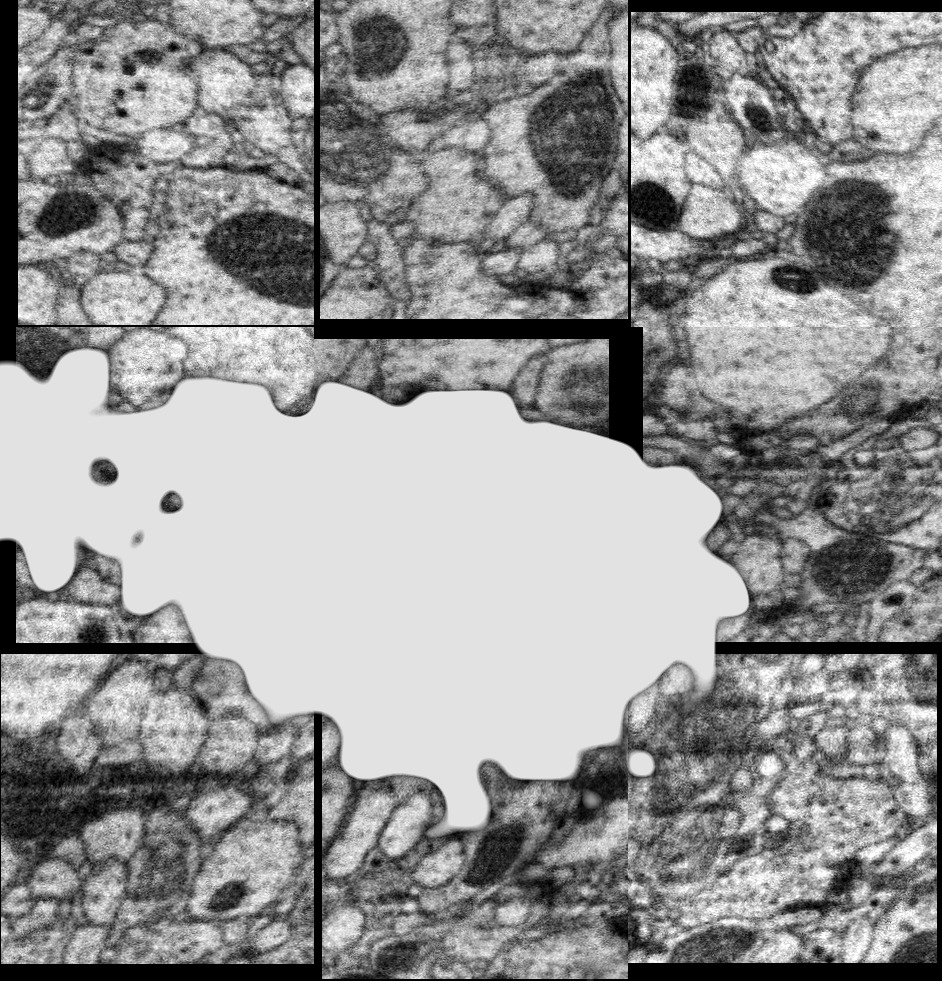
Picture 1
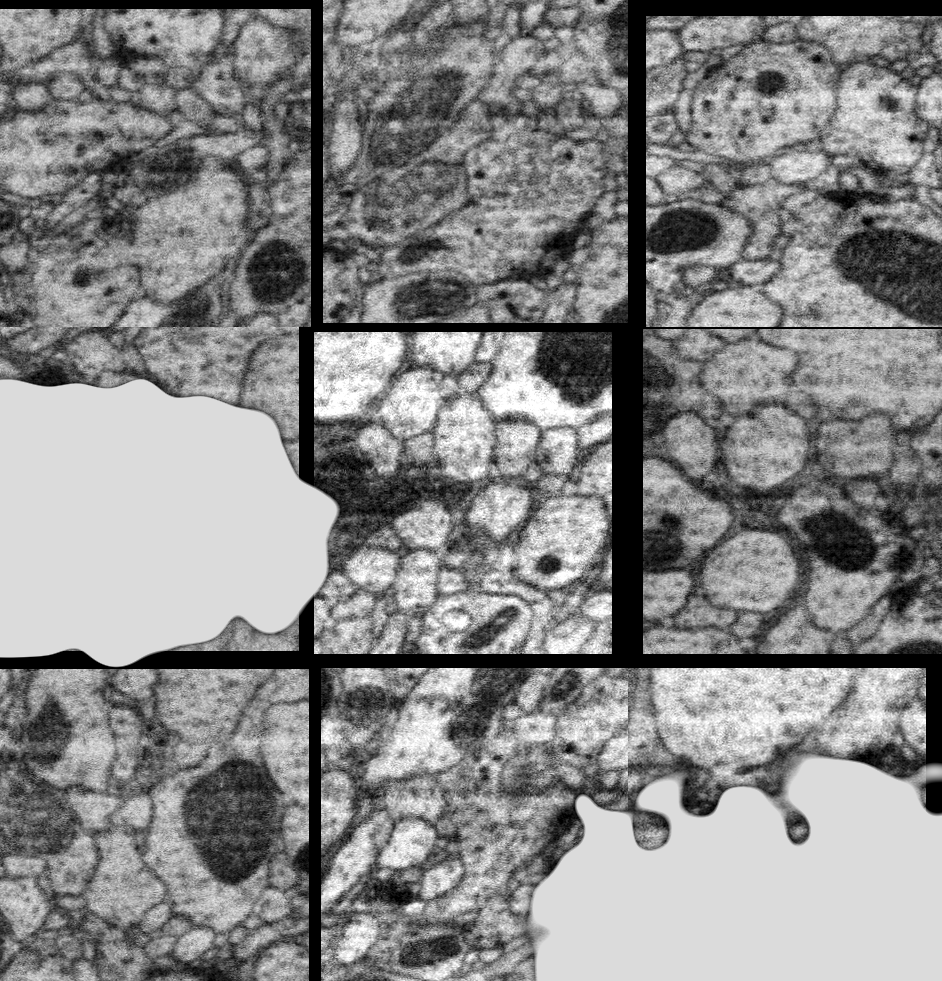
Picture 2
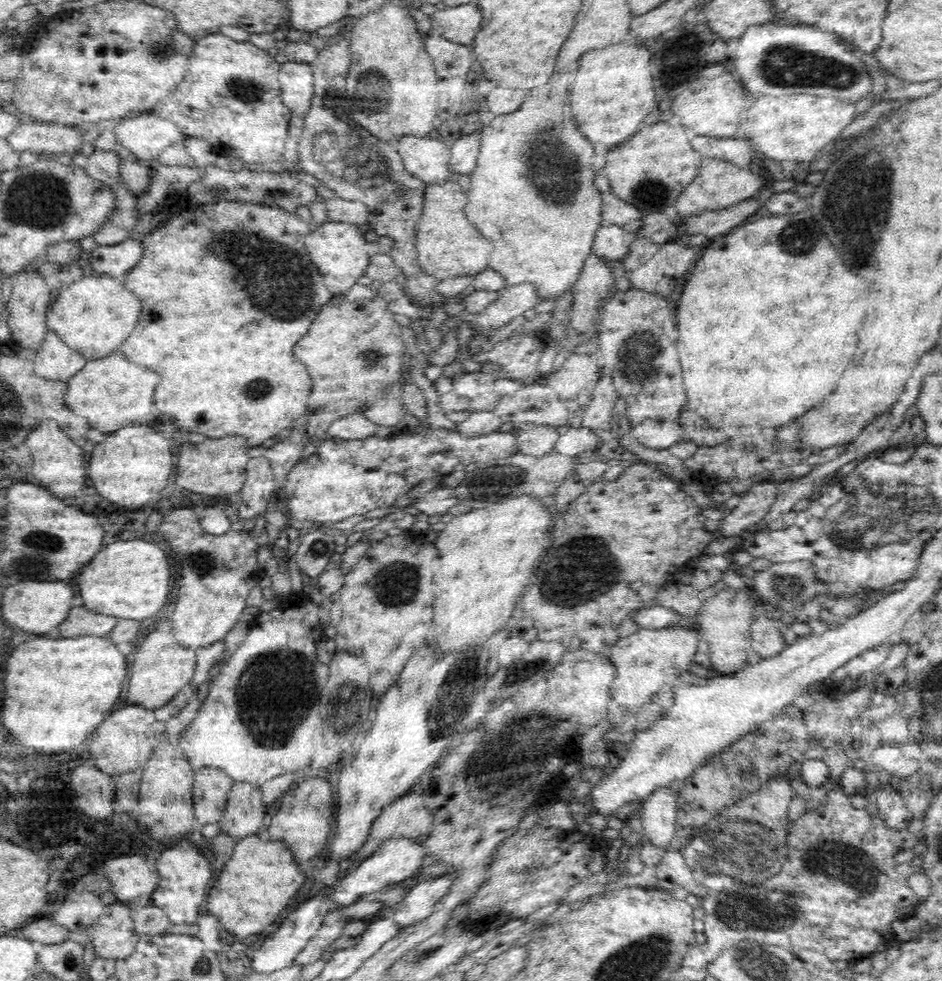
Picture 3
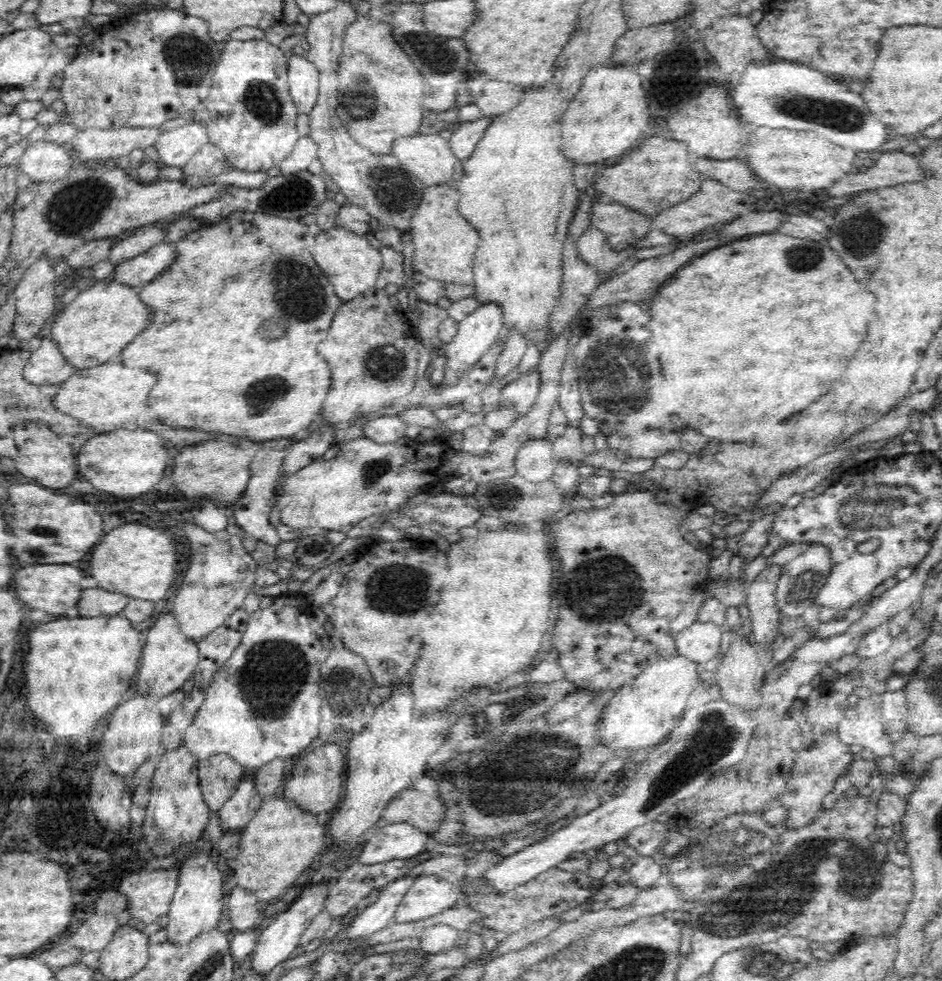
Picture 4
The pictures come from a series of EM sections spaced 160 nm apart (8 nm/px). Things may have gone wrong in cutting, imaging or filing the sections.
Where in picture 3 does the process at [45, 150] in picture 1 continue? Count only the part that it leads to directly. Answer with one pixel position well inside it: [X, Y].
[44, 138]

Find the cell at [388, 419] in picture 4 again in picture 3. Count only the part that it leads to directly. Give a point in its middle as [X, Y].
[353, 427]

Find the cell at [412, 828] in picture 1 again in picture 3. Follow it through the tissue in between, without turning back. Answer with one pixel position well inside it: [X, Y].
[391, 861]

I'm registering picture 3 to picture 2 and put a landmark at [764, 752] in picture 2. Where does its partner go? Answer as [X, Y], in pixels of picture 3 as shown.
[783, 410]

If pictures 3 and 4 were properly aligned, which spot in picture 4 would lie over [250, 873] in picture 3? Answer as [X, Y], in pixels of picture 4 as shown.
[264, 840]

